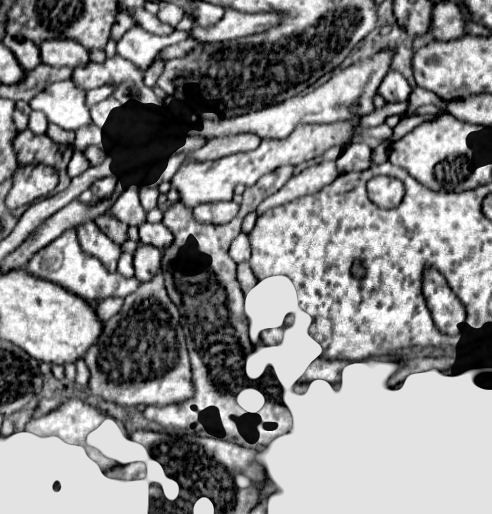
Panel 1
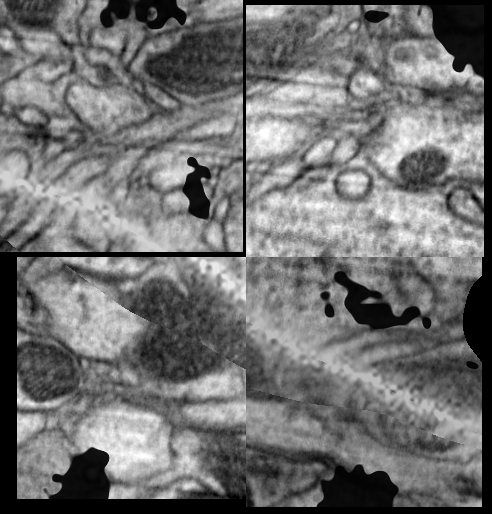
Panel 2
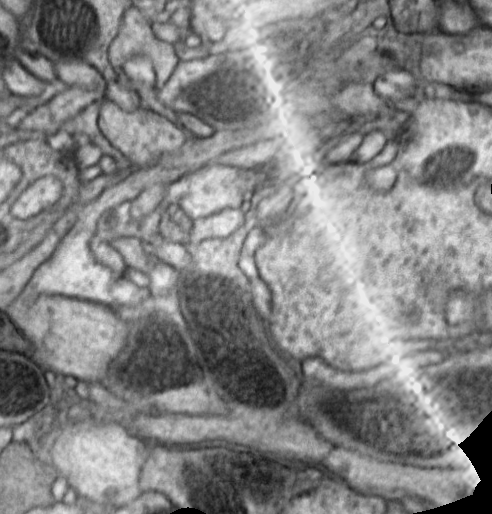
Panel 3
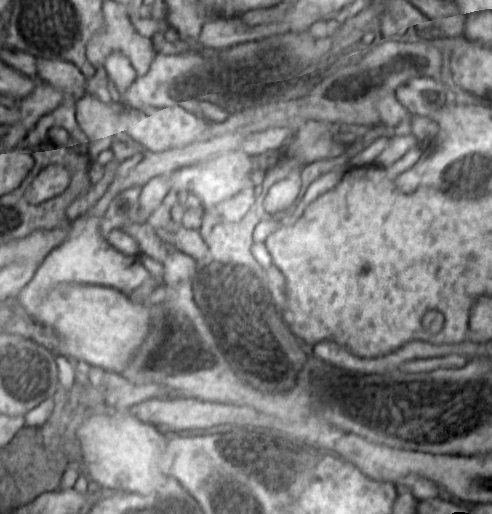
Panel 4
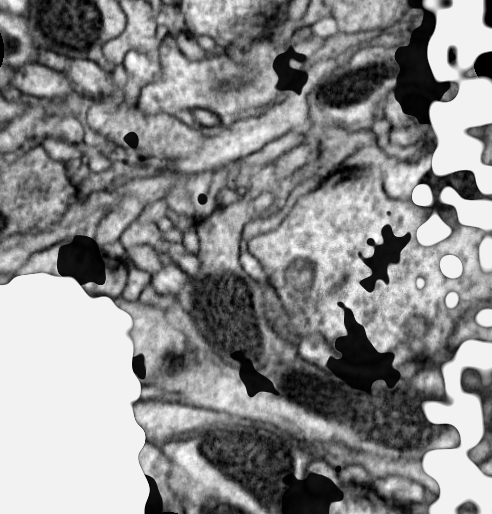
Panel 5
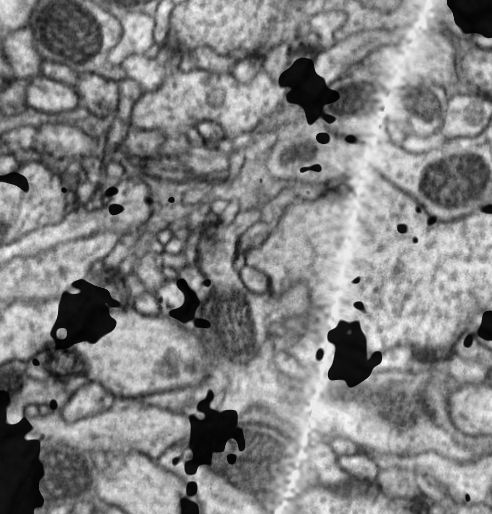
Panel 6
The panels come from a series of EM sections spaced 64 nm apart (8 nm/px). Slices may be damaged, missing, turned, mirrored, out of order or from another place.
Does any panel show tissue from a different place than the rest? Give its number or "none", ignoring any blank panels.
none

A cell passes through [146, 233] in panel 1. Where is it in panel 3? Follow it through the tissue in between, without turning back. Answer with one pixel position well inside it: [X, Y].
[177, 256]

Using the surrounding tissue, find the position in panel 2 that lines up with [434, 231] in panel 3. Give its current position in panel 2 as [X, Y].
[407, 235]

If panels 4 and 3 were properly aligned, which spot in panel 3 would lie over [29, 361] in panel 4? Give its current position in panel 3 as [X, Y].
[17, 376]

